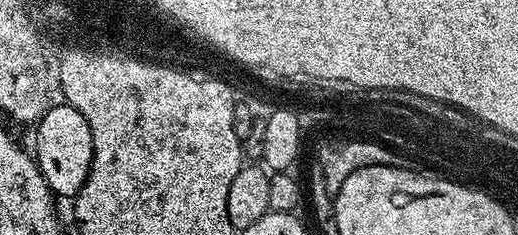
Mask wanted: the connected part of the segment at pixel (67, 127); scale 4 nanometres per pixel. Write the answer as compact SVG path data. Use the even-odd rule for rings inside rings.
M65 101L59 104L59 107L47 106L37 120L38 132L34 135L32 154L44 181L55 196L73 197L80 193L92 165L92 129L88 129L88 121L84 121L75 107Z

